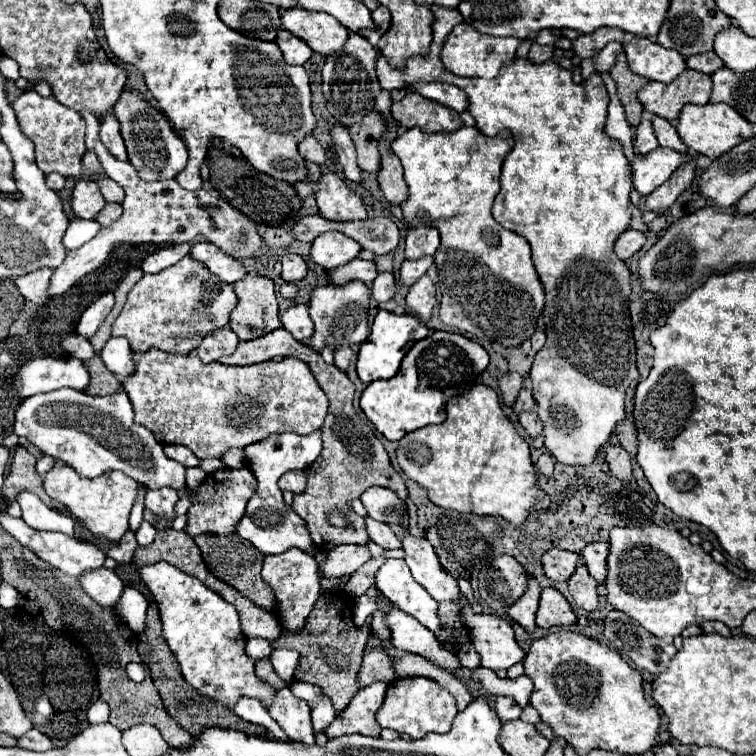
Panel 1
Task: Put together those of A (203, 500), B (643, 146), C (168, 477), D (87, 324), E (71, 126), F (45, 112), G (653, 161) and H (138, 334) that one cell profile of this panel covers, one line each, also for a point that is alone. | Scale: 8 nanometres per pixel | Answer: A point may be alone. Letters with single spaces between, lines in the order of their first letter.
A
B
C
D
E F
G
H

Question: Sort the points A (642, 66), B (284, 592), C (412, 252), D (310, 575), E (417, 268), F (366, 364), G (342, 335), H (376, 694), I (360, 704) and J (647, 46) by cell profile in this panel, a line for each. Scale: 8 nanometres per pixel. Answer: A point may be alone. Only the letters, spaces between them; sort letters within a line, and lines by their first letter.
A J
B D
C
E
F
G
H I

